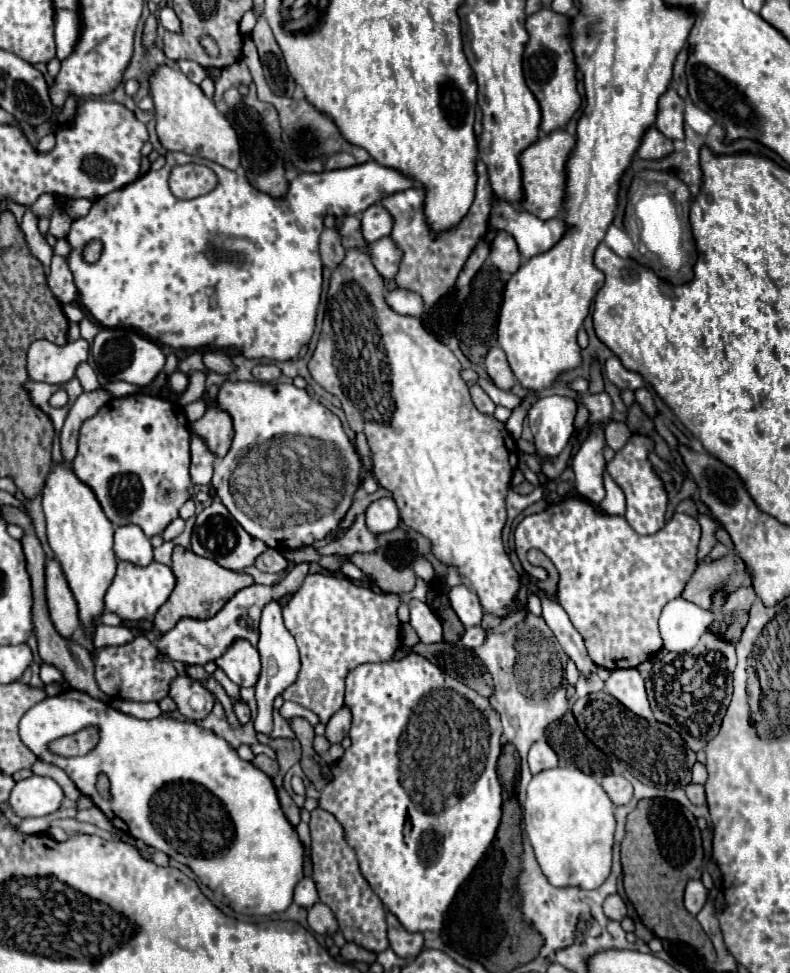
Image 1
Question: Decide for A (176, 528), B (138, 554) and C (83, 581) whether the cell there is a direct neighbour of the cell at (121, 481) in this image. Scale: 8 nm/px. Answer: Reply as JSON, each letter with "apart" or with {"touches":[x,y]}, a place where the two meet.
{"A":{"touches":[168,524]},"B":{"touches":[137,526]},"C":{"touches":[93,494]}}

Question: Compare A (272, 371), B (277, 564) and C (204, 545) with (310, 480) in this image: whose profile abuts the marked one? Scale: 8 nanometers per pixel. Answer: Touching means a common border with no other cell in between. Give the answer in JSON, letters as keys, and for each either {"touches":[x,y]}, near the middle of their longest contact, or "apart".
{"A":{"touches":[265,382]},"B":{"touches":[276,549]},"C":{"touches":[240,524]}}

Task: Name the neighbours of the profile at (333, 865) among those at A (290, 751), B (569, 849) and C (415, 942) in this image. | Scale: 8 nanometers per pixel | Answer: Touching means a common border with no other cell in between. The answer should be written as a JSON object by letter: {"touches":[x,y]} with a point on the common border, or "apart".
{"A":"apart","B":"apart","C":{"touches":[386,926]}}

